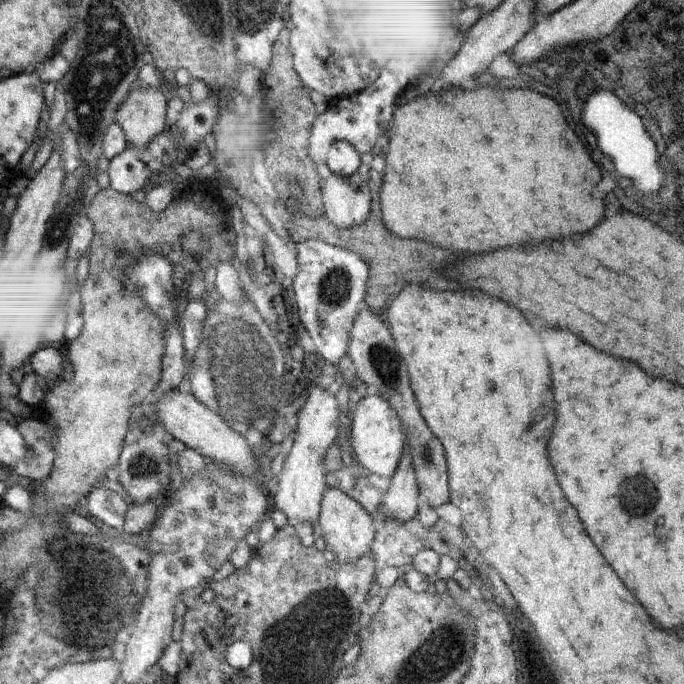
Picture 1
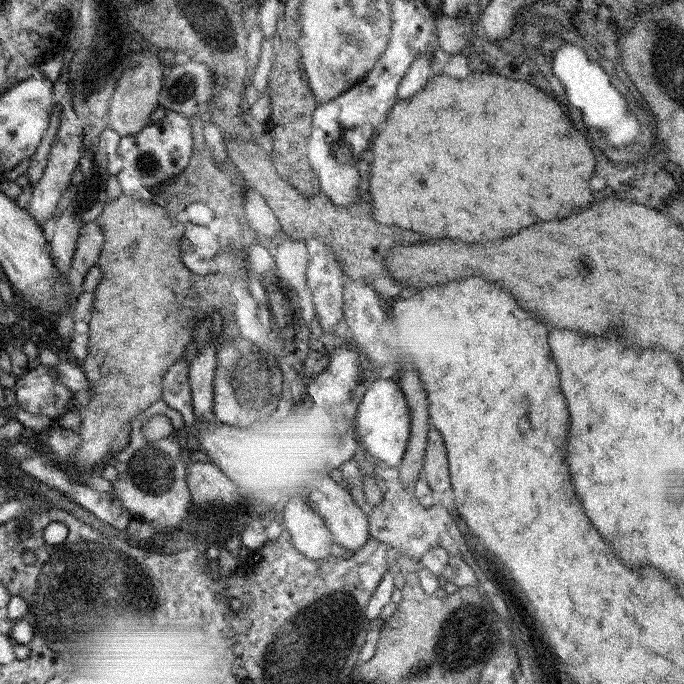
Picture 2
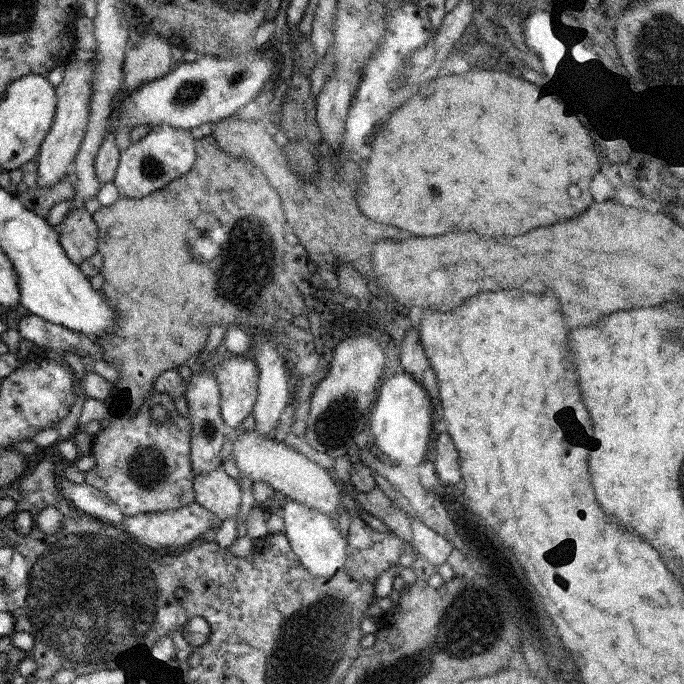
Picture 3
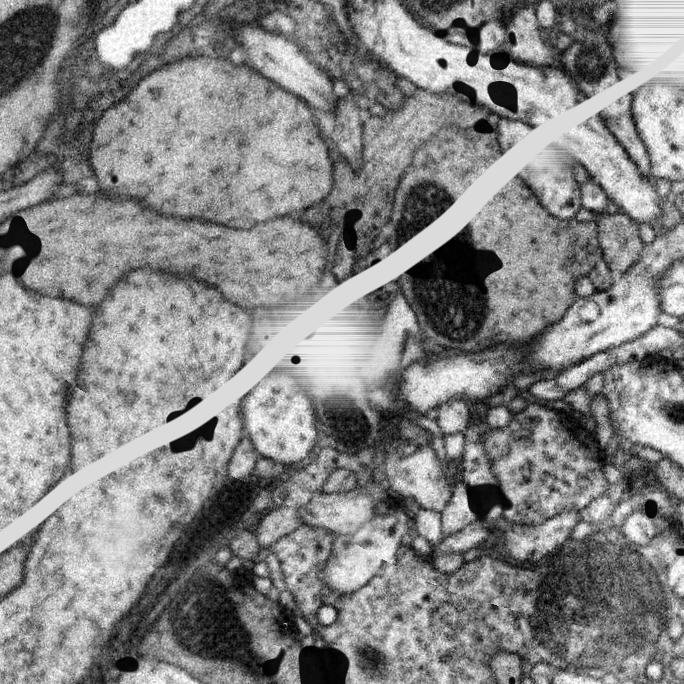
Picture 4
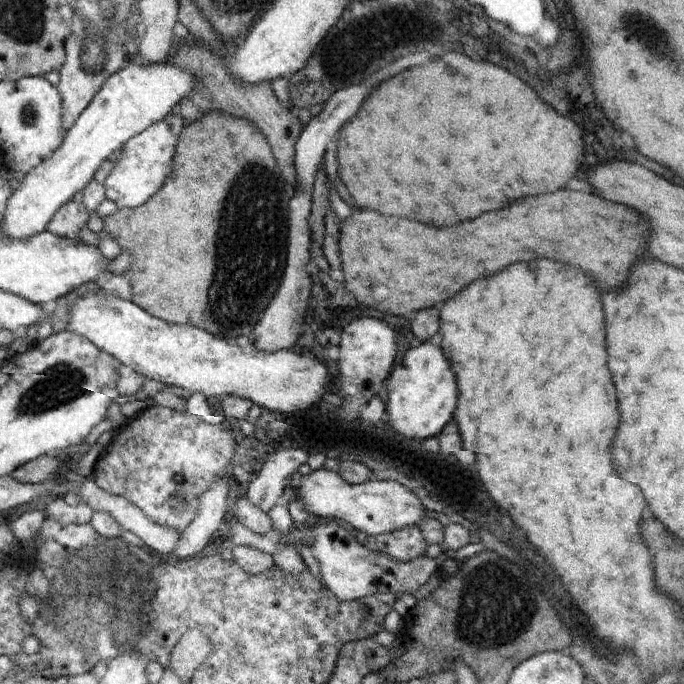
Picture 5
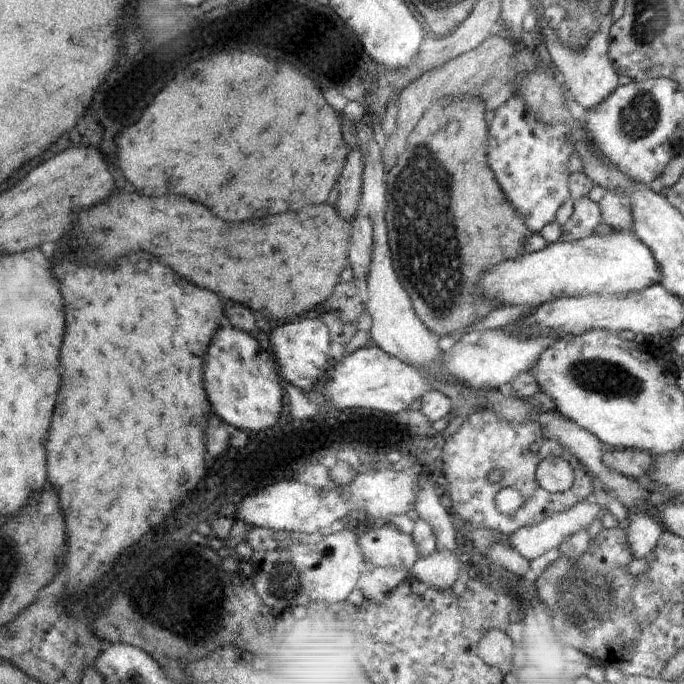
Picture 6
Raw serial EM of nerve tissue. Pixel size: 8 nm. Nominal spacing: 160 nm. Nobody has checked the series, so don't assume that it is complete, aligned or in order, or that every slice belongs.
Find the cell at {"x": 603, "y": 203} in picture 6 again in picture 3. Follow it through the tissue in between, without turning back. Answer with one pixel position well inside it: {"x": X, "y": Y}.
{"x": 78, "y": 233}

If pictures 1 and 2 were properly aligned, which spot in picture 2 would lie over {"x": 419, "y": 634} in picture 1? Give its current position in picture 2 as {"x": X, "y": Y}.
{"x": 424, "y": 639}

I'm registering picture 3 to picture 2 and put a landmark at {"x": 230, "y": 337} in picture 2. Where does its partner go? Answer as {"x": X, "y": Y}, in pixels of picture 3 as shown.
{"x": 225, "y": 332}

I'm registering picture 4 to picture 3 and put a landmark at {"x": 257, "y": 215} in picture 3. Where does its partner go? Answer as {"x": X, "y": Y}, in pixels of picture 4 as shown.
{"x": 425, "y": 208}

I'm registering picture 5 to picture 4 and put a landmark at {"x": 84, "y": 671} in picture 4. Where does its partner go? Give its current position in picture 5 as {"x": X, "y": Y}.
{"x": 604, "y": 668}

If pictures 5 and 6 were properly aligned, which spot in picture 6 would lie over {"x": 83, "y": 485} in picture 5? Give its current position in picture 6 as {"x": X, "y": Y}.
{"x": 606, "y": 484}

